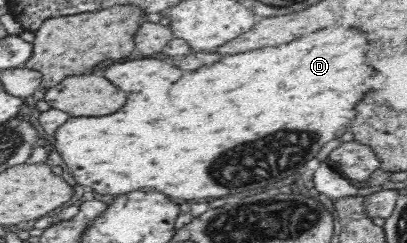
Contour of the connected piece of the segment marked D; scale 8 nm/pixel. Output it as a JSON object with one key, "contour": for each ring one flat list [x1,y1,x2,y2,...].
{"contour":[[332,25,325,30,321,29,313,32,313,34,305,34,289,44,281,44,281,46,273,46,273,48,261,48,261,50,250,50,238,53,235,56,225,55,223,58,209,64,209,66,201,66,199,70,182,71,175,66,169,65,169,74,175,78,175,74,181,72,181,76,177,80,167,78,161,72,151,72,147,70,147,78,141,84,143,88,139,92,128,92,127,104,111,114,111,116,95,116,93,117,69,117,65,124,62,124,56,130,56,136,52,139,53,144,57,147,61,158,65,164,69,166,70,172,77,180,78,185,83,185,87,189,98,192,101,195,111,194,113,196,137,190,137,188,157,188,161,192,165,192,169,198,181,198,181,200,195,200,195,198,221,198,227,194,235,194,235,192,247,192,247,190,257,190,263,188,267,184,273,185,283,178,287,178,295,172,297,166,301,166,303,162,315,158,319,154,319,150,329,142,339,138,341,134,345,134,355,118,355,106,357,102,361,102,361,98,377,88,383,88,385,84,385,76,377,70,373,70,367,62,367,50,369,50,370,32,359,32,355,28,345,26]]}

